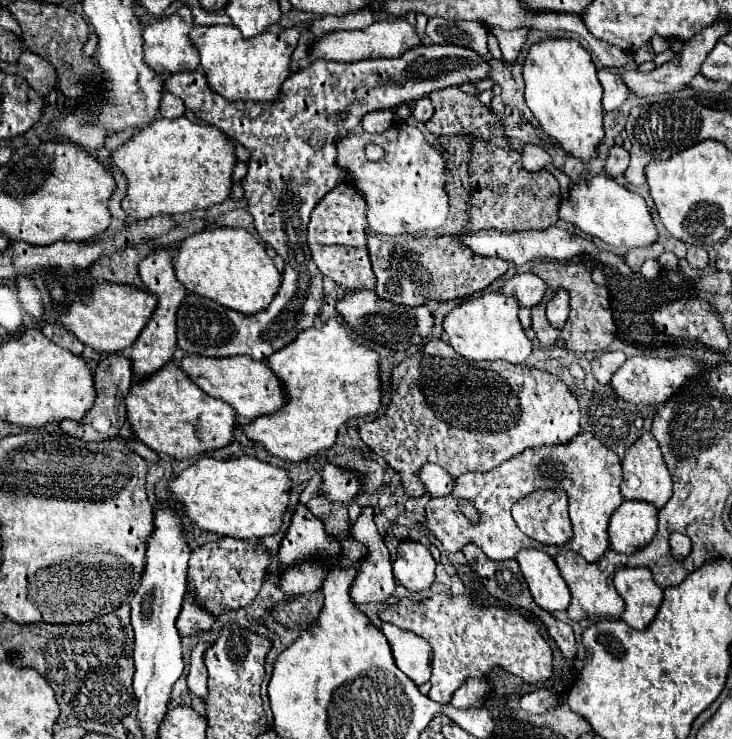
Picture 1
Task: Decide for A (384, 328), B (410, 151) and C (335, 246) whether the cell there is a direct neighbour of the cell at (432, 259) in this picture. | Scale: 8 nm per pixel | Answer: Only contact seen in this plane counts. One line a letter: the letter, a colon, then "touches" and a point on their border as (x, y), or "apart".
A: touches (398, 303)
B: touches (389, 236)
C: touches (369, 258)

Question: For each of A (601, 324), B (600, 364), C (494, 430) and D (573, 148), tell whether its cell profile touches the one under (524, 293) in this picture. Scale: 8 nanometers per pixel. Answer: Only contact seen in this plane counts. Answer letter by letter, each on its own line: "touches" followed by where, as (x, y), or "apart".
A: touches (546, 286)
B: apart
C: apart
D: apart

